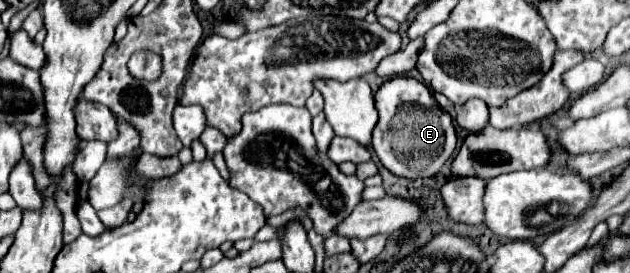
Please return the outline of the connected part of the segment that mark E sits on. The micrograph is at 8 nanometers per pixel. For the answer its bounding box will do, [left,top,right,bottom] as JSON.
[372,76,456,180]

